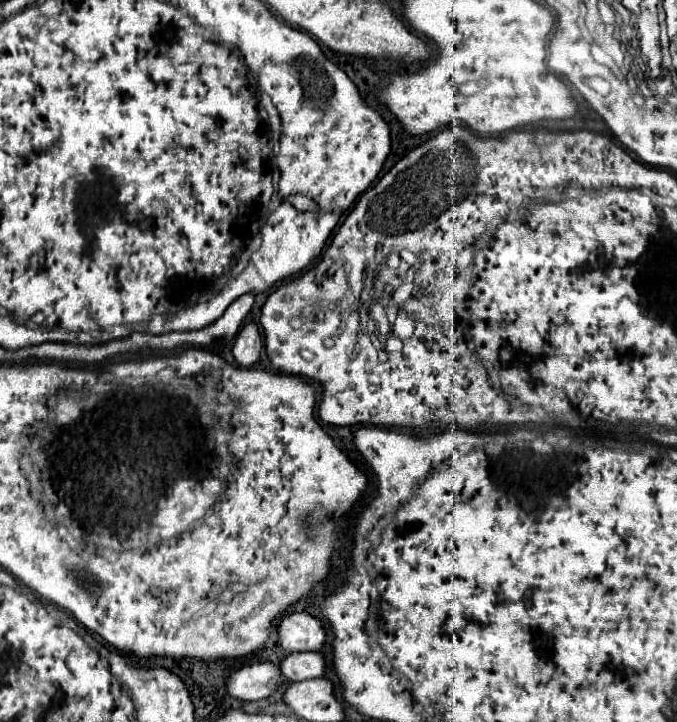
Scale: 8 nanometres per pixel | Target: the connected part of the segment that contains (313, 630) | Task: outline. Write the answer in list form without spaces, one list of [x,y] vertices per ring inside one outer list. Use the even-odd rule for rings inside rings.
[[[306,612],[286,614],[280,624],[276,626],[278,640],[282,650],[286,652],[306,652],[306,650],[320,650],[326,642],[326,632],[322,622]]]

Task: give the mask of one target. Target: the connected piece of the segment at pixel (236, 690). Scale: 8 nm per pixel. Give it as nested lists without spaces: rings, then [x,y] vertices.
[[[256,662],[238,668],[226,680],[226,690],[232,698],[254,702],[268,698],[284,682],[280,668],[270,662]]]

